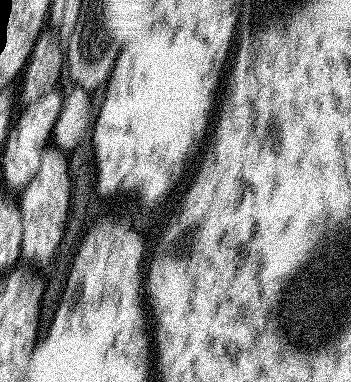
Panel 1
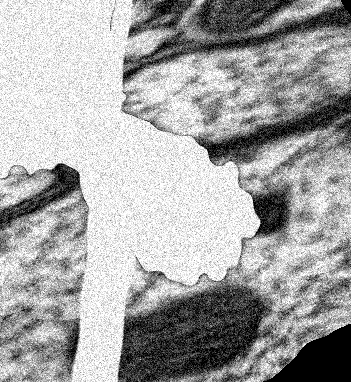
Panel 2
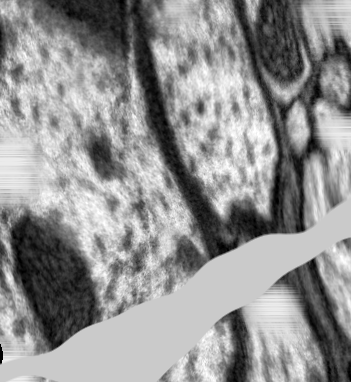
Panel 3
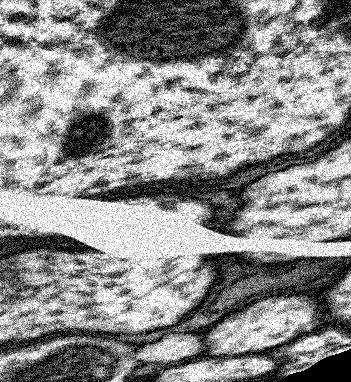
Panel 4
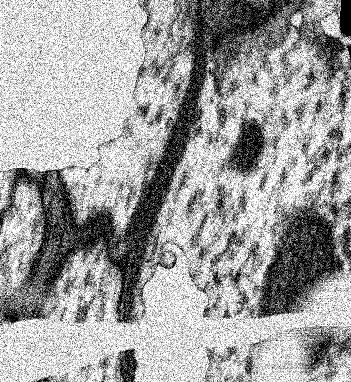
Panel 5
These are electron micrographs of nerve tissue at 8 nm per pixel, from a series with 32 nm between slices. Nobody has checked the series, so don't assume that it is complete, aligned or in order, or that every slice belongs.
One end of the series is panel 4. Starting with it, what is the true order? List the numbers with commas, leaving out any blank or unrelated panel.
4, 2, 5, 3, 1

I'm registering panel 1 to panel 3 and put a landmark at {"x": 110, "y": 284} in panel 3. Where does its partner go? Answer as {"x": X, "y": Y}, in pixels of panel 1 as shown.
{"x": 261, "y": 278}

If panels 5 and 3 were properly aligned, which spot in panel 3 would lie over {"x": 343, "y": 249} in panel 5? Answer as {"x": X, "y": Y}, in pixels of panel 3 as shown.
{"x": 5, "y": 249}

